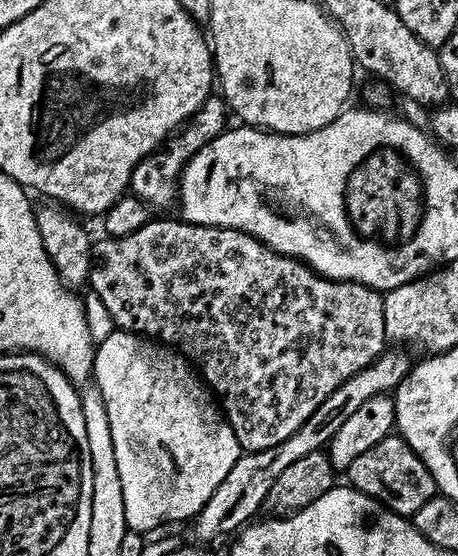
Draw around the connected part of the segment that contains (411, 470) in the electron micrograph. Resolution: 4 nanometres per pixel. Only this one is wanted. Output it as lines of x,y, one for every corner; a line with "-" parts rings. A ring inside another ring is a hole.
389,434
382,438
382,442
374,442
370,450
358,454
358,458
354,458
354,462
350,462
346,469
346,476
351,487
405,518
410,518
438,492
434,478
430,470
426,470
422,458
412,452
412,447
399,434

